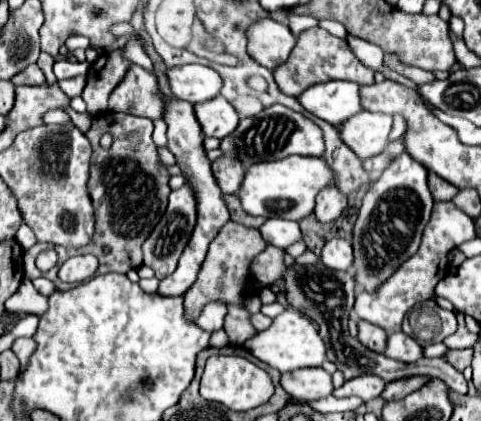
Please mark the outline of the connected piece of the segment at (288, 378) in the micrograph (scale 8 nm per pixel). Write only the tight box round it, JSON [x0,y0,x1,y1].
[281,368,333,400]

